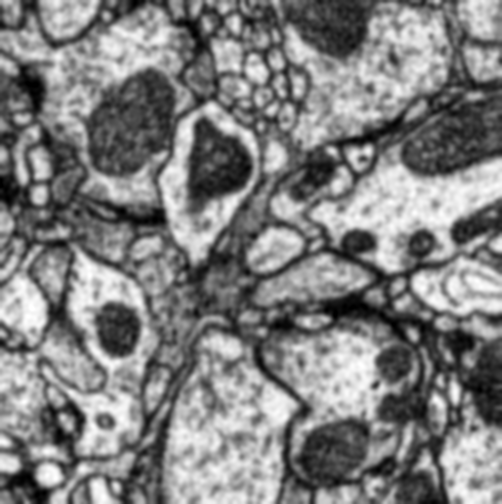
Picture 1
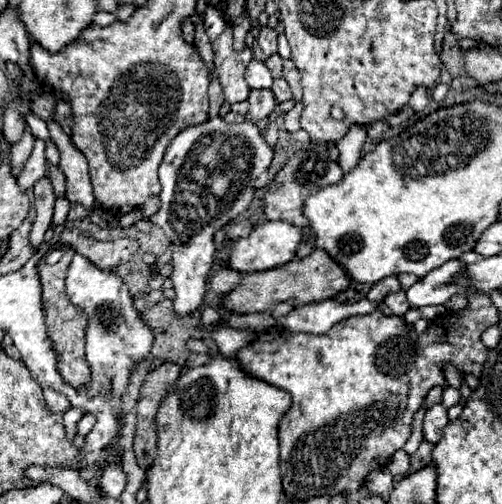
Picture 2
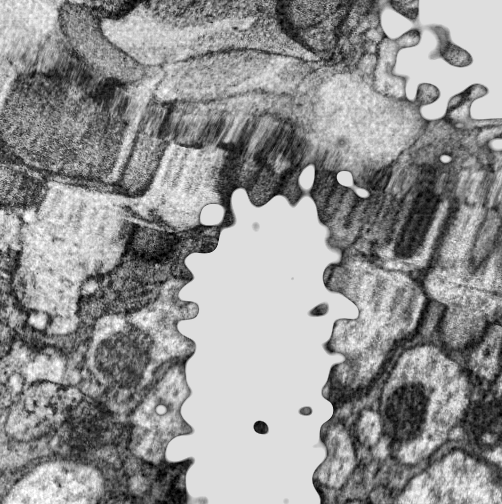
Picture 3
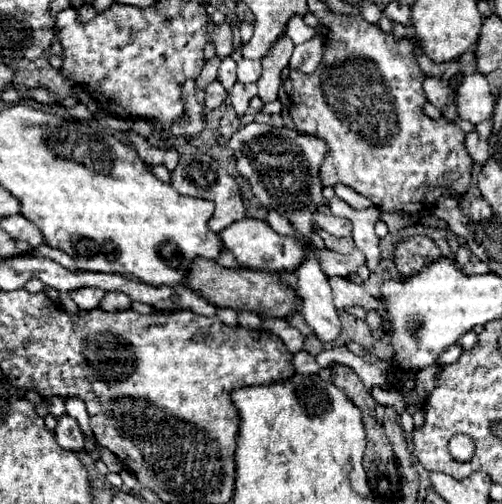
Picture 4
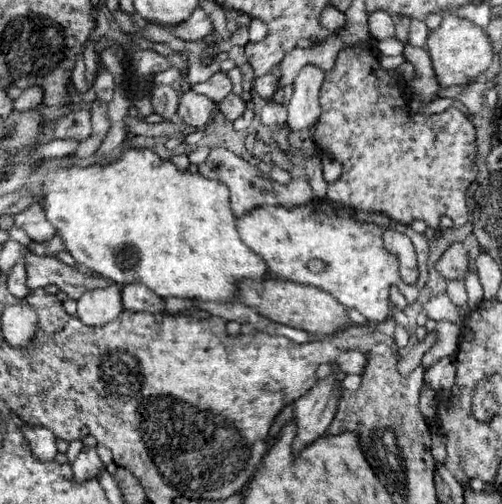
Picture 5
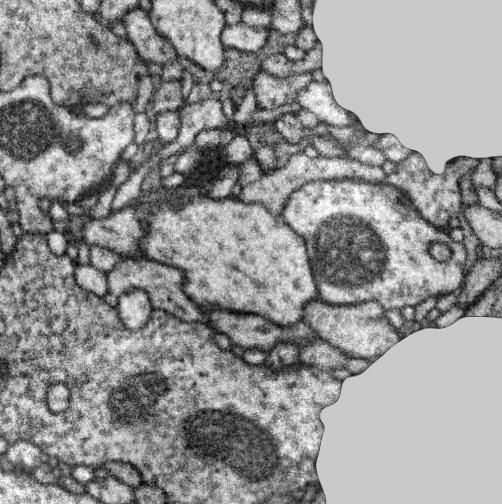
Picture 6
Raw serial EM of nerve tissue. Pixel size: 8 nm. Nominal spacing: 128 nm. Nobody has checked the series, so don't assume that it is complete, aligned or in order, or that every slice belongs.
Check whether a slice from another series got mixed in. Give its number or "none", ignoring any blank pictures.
3

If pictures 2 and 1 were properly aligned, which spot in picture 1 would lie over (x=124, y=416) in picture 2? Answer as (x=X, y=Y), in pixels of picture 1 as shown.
(x=123, y=411)

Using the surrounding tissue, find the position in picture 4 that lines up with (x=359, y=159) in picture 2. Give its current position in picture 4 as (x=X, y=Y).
(x=141, y=162)

